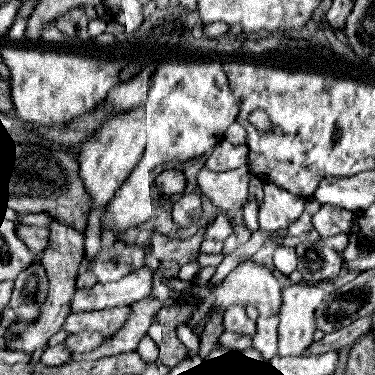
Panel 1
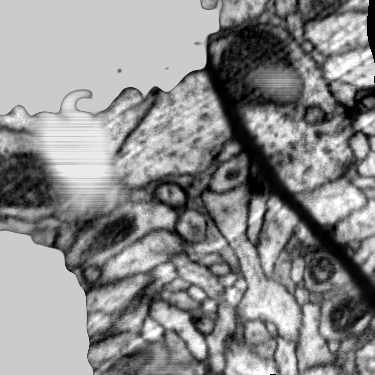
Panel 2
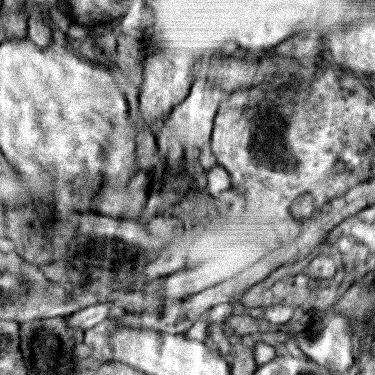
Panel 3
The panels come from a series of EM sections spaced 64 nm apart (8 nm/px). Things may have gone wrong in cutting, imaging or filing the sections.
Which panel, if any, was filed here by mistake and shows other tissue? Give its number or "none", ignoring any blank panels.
none

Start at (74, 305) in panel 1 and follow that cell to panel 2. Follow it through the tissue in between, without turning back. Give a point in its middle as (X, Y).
(141, 258)

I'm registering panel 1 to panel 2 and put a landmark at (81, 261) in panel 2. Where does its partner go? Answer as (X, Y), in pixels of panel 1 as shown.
(80, 273)

